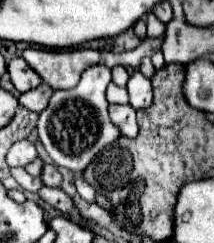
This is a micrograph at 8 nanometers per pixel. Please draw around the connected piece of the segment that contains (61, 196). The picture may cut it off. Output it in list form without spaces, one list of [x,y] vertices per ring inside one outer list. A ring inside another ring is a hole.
[[[43,185],[38,194],[44,201],[52,205],[55,209],[68,214],[69,218],[78,225],[86,227],[82,221],[78,210],[74,207],[72,200],[60,188],[51,188]]]

